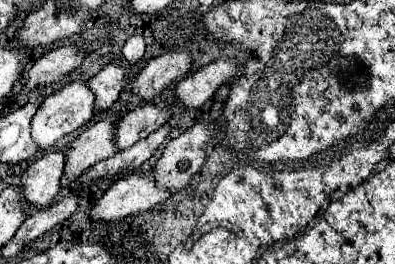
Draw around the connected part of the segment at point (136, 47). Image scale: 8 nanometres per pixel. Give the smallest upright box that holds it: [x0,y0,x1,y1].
[122,37,144,63]

